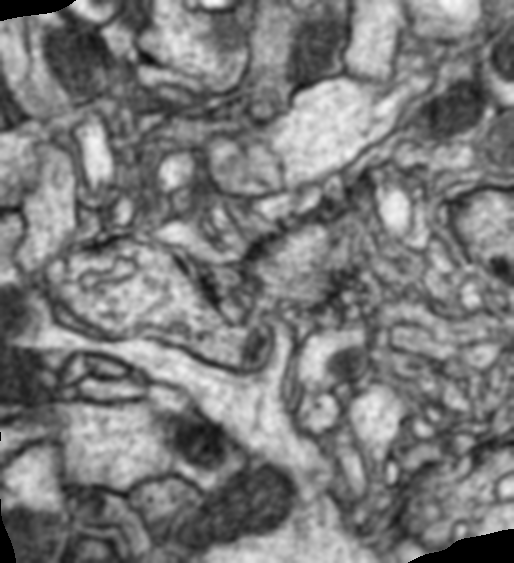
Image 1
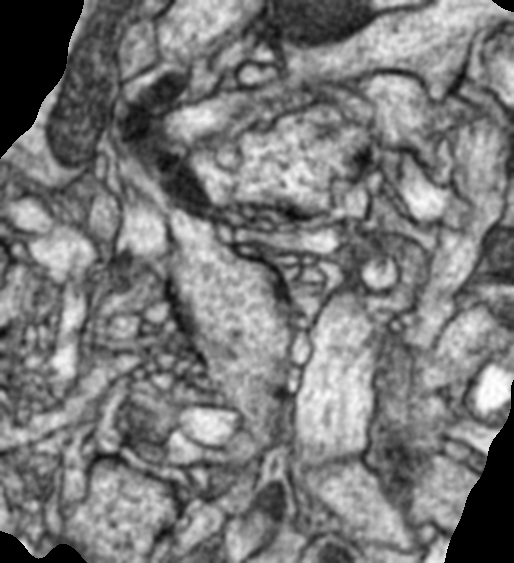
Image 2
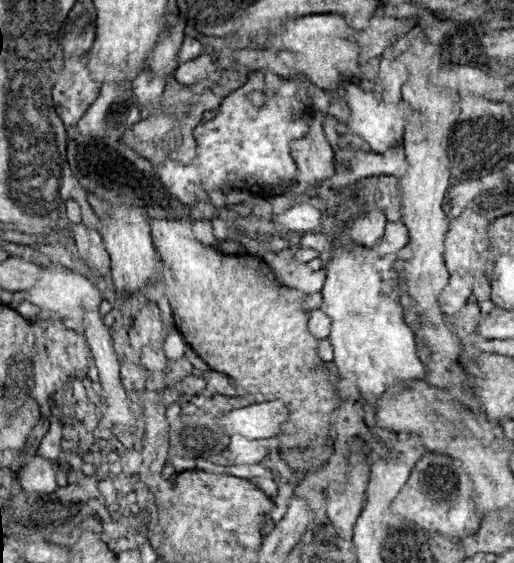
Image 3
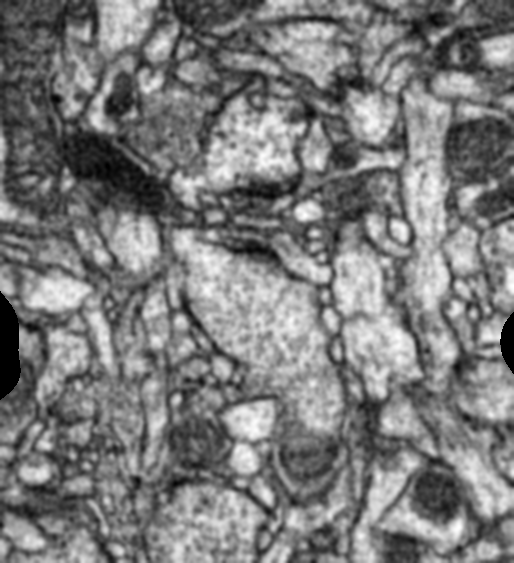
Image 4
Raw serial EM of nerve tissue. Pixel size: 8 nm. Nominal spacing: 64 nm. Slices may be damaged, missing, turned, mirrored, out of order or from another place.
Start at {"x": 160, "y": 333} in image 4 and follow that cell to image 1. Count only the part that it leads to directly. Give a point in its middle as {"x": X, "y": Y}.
{"x": 414, "y": 338}

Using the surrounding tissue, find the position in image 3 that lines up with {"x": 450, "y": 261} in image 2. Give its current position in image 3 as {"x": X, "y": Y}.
{"x": 425, "y": 175}

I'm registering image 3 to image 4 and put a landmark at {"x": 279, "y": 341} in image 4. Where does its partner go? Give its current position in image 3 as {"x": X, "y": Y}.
{"x": 269, "y": 352}

